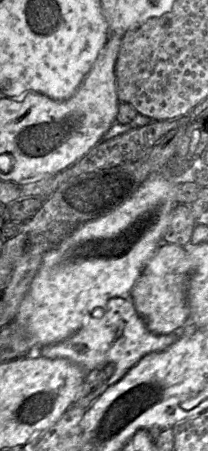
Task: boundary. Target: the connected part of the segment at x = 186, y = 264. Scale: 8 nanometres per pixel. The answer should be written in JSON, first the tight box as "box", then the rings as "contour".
{"box":[131,243,191,335],"contour":[[[163,243],[144,265],[136,280],[131,298],[136,311],[147,328],[159,335],[166,335],[180,328],[191,314],[188,301],[188,279],[191,259],[184,246]]]}

